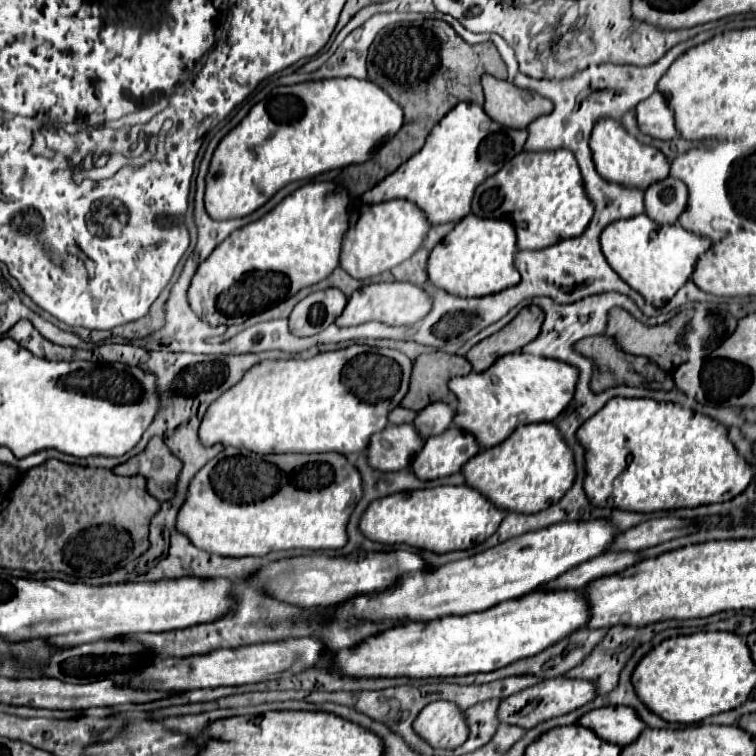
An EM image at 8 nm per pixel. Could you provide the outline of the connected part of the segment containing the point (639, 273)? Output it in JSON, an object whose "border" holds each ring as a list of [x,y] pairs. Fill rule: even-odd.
{"border":[[[646,214],[616,220],[600,234],[602,254],[610,268],[654,308],[664,306],[690,280],[698,256],[704,254],[710,244],[708,238],[684,230],[680,224],[660,226]]]}

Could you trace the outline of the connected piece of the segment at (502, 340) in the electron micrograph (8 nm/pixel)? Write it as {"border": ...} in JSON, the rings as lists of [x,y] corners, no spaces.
{"border":[[[534,304],[524,306],[510,324],[506,324],[496,334],[484,338],[482,342],[474,344],[466,352],[466,360],[472,364],[472,370],[484,372],[494,364],[496,358],[510,352],[518,352],[532,338],[536,338],[536,334],[540,334],[542,320],[544,320],[544,312],[538,306]]]}

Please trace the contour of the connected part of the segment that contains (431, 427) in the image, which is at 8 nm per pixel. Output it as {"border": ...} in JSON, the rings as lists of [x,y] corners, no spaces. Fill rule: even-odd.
{"border":[[[430,402],[424,410],[418,412],[418,416],[416,416],[416,420],[412,424],[416,426],[418,436],[422,440],[426,440],[430,436],[442,434],[452,424],[452,418],[454,418],[454,410],[448,404]]]}

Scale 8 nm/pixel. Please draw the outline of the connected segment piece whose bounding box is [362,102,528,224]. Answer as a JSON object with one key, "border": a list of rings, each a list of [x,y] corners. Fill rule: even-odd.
{"border":[[[460,102],[434,126],[422,150],[372,190],[362,194],[362,202],[378,204],[392,198],[406,198],[420,206],[430,224],[460,222],[470,212],[476,186],[484,182],[484,178],[496,174],[508,158],[516,156],[522,150],[526,136],[526,130],[500,128],[478,104]]]}

